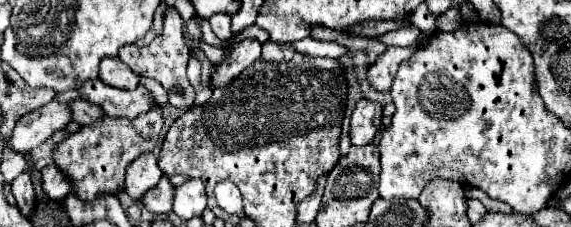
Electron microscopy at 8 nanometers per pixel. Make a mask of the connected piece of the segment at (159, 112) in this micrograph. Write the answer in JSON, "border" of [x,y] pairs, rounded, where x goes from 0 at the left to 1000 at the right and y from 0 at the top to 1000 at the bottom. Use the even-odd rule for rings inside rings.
{"border":[[[268,463],[254,507],[236,524],[201,524],[180,507],[159,551],[142,551],[138,577],[121,586],[96,656],[93,718],[96,736],[121,780],[124,833],[142,885],[166,885],[177,859],[208,859],[219,815],[219,744],[243,683],[268,665],[285,568],[285,480]]]}

